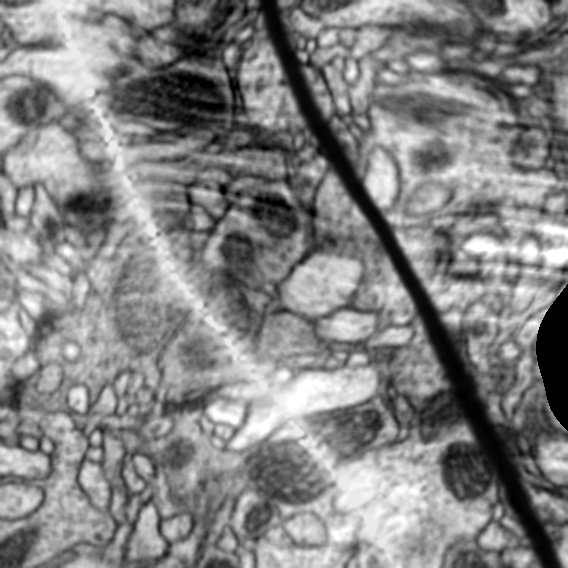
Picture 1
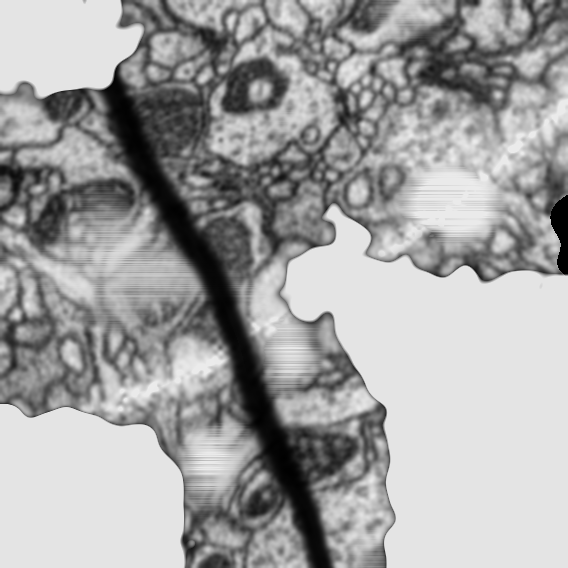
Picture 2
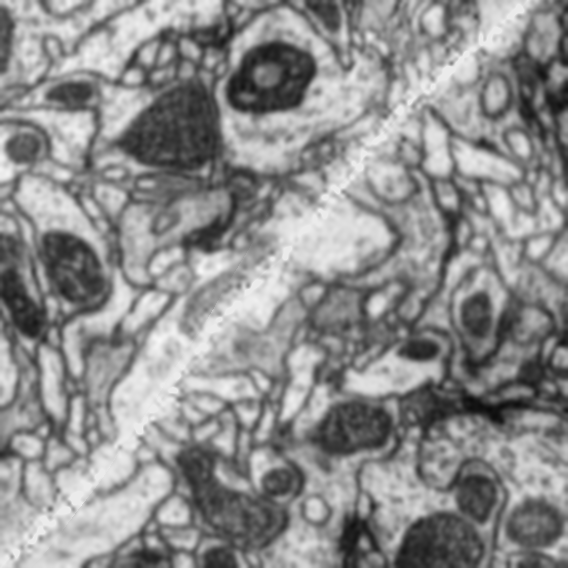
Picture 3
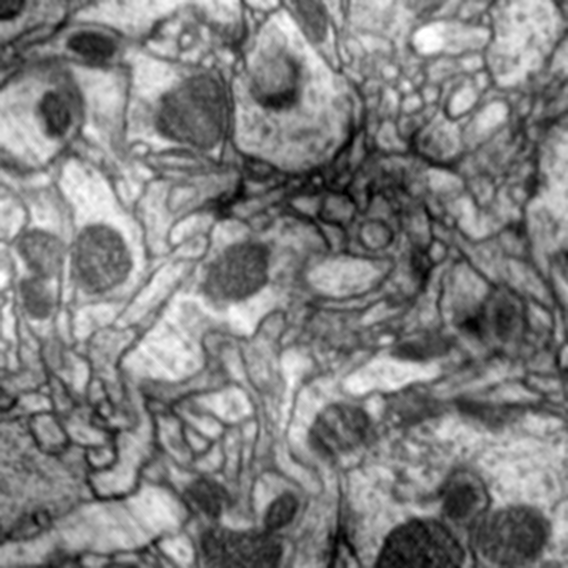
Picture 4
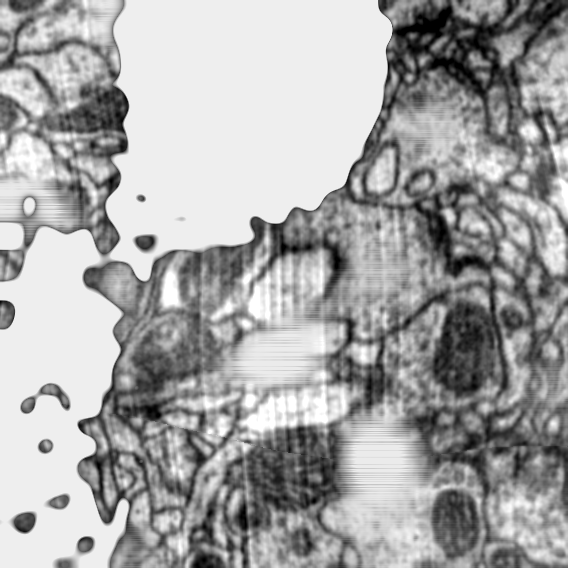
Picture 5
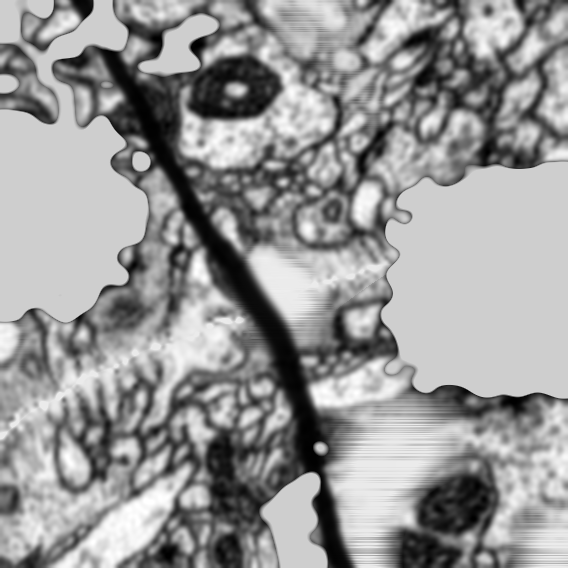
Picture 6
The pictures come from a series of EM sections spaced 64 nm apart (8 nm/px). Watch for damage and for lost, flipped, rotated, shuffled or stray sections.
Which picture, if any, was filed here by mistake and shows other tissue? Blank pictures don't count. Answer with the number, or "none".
none

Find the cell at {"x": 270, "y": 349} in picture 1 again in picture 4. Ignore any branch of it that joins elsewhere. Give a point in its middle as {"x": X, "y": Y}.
{"x": 334, "y": 327}

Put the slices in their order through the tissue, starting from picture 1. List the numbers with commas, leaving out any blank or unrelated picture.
1, 5, 2, 6, 3, 4

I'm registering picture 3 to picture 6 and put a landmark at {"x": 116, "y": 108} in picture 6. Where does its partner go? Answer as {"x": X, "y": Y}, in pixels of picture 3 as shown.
{"x": 107, "y": 135}

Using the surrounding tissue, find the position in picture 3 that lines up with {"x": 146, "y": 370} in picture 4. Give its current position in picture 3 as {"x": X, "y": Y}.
{"x": 136, "y": 405}

